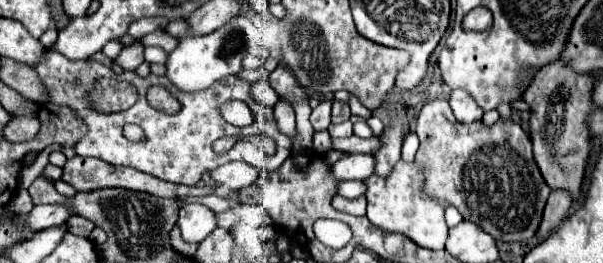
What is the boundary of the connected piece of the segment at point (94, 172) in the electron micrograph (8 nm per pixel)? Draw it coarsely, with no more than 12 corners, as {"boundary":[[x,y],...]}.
{"boundary":[[67,159],[63,181],[77,191],[121,187],[157,197],[201,197],[101,159]]}

